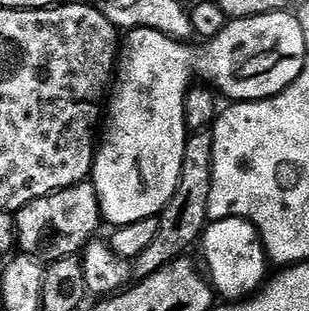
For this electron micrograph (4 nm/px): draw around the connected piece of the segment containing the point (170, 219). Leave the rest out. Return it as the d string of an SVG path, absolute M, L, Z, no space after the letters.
M209 130L195 131L187 138L184 145L184 161L180 165L180 181L176 185L176 193L168 201L168 205L157 216L158 228L156 241L144 249L133 260L134 279L141 281L152 277L160 269L164 269L174 259L181 259L187 254L190 246L201 240L210 214L208 213L208 193L212 193L212 153L214 137Z

